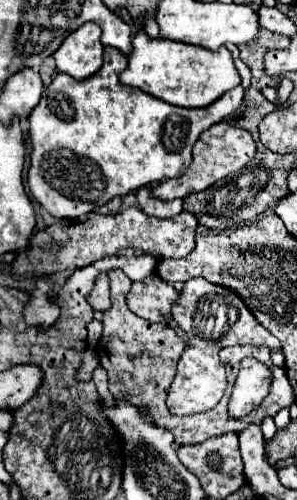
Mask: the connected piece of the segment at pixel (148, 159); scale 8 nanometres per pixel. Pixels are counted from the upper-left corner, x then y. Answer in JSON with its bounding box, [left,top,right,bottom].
[28,46,244,218]

